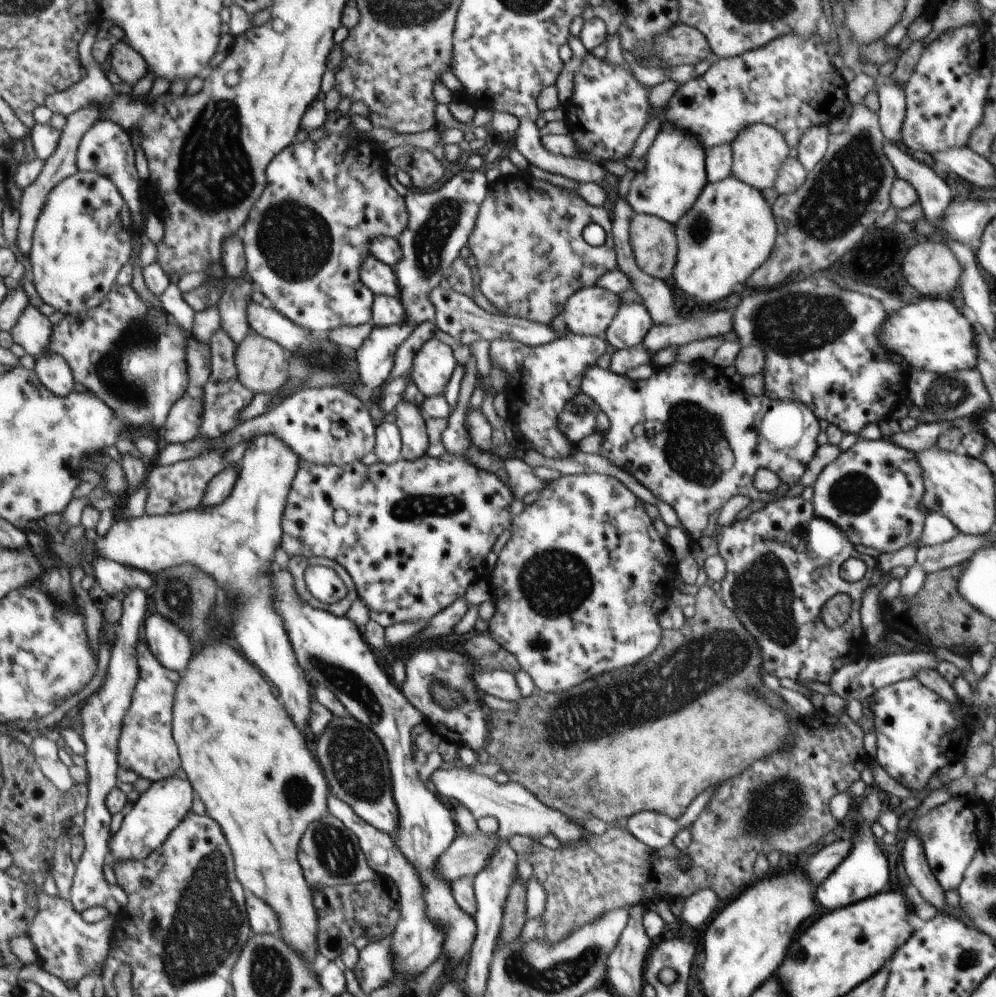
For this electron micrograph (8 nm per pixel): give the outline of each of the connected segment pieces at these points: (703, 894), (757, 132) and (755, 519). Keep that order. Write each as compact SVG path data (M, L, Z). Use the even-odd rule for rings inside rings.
M711 889L695 891L683 900L680 918L693 928L713 918L721 907L717 895Z
M755 123L743 127L743 130L738 132L737 138L730 142L730 147L732 150L731 176L762 191L773 186L782 164L786 162L790 145L786 143L786 139L778 129Z
M800 496L795 497L795 498L783 498L781 499L781 501L776 501L771 504L766 504L763 508L760 508L750 513L748 517L744 519L743 521L735 520L729 526L722 527L721 529L718 529L718 531L719 532L716 535L714 535L715 532L711 532L711 534L713 534L713 536L716 538L716 541L718 544L717 554L724 560L725 568L726 568L724 577L722 578L722 581L720 582L719 595L721 596L721 599L726 603L727 608L730 608L731 612L734 612L735 616L738 616L739 622L747 629L747 632L751 633L751 636L757 641L757 644L759 645L760 652L762 655L762 670L767 672L767 674L775 676L775 678L780 679L780 678L785 677L785 678L789 678L789 680L794 680L796 683L809 682L809 680L811 680L811 682L821 682L823 684L827 684L830 681L831 675L834 675L834 672L838 671L838 668L848 665L849 663L856 663L861 658L865 657L866 655L865 650L867 650L868 642L866 641L866 636L864 635L864 632L863 632L863 629L860 623L860 620L861 620L860 610L859 610L860 600L861 600L863 591L866 588L871 588L871 580L869 578L871 578L871 576L875 576L876 569L879 569L878 560L876 559L877 556L871 556L871 548L861 547L860 544L851 544L850 539L842 532L842 528L839 528L838 525L834 523L834 521L825 520L823 517L815 516L815 511L814 511L814 508L812 507L812 504L810 502L807 502L801 499ZM847 558L858 558L859 560L862 560L864 562L866 566L866 572L860 580L850 583L850 582L846 582L842 580L839 577L839 566L841 566L841 564L843 564L843 562L845 562ZM837 592L843 592L843 594L847 594L847 596L850 597L851 602L852 602L852 609L850 611L850 617L844 622L843 625L841 625L840 627L836 627L834 629L828 629L827 627L825 627L825 625L823 625L823 622L821 621L821 619L819 619L819 611L821 610L821 607L823 606L823 604L825 604L825 602L827 602L827 600L829 600L831 596L835 596Z

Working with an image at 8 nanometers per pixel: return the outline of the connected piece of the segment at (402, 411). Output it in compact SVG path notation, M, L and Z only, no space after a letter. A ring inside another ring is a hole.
M403 398L394 408L394 423L400 434L400 458L410 461L425 455L427 432L424 416L420 413L418 405Z

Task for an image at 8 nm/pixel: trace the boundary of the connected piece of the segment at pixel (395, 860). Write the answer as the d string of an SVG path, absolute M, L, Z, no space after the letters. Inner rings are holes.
M331 794L331 804L328 804L328 808L329 814L340 818L359 837L359 844L370 867L377 874L385 875L395 883L400 898L400 915L389 936L391 950L395 956L397 970L402 970L407 977L417 978L427 966L433 964L433 961L441 956L442 944L445 943L445 933L426 916L426 904L423 900L425 886L419 880L414 866L402 855L402 852L399 852L391 836L374 829L373 826L360 819L349 803L338 796Z

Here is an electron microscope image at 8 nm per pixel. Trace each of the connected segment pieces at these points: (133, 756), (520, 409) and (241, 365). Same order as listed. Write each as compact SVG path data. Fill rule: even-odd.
M144 637L140 638L136 646L136 654L140 677L133 693L131 707L123 719L118 740L118 761L120 766L134 771L139 778L149 779L154 783L175 777L175 772L182 767L182 758L172 731L175 695L182 676L161 662Z
M571 331L547 344L534 347L512 340L495 339L490 342L491 366L499 367L508 374L505 388L508 401L506 419L513 421L523 438L530 440L533 449L544 457L562 459L577 450L577 444L559 430L558 419L569 401L578 394L585 370L593 367L593 360L597 360L605 348L608 348L608 344L601 337L589 338Z
M251 331L239 344L237 366L242 383L256 395L275 393L287 384L292 368L291 354L278 342Z

